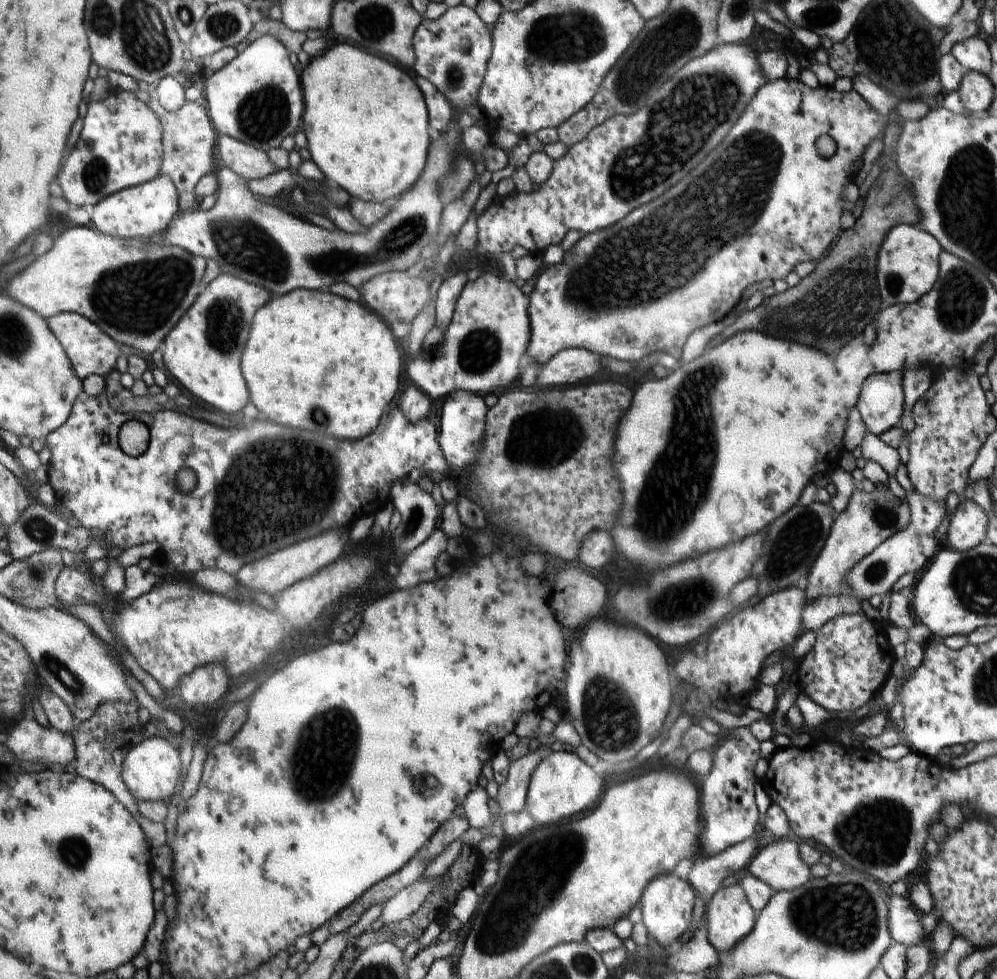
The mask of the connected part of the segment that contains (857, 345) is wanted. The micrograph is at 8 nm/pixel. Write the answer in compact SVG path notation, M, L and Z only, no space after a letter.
M858 336L850 344L846 344L836 358L836 364L840 368L838 374L842 374L846 380L846 406L851 409L857 404L863 382L876 373L869 357L871 346L864 343L862 336Z

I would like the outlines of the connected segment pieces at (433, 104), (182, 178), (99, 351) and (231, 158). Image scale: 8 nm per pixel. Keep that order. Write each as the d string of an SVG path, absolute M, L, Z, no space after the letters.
M417 76L416 82L427 99L432 132L442 134L452 124L454 110L450 107L450 103L445 99L445 96L439 90L436 90L436 87L429 80Z
M154 94L148 106L151 106L164 125L164 158L160 175L169 176L180 194L195 192L195 186L200 178L208 174L212 168L212 154L216 140L216 132L206 116L206 110L202 106L186 101L177 111L168 111Z
M58 313L54 317L47 318L47 322L64 347L79 379L85 379L90 375L105 377L112 369L116 368L116 360L121 355L120 346L111 335L106 334L91 319L78 313Z
M220 135L217 154L220 164L224 164L245 180L261 179L278 171L263 150L228 135Z

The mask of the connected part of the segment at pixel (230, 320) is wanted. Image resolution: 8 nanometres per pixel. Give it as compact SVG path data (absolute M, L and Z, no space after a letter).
M221 272L207 285L200 302L192 306L188 314L190 318L184 314L167 334L167 341L162 347L166 370L204 405L218 408L226 414L240 412L251 399L247 382L242 378L242 350L250 332L252 316L272 297L272 292L263 286L248 284L244 279Z

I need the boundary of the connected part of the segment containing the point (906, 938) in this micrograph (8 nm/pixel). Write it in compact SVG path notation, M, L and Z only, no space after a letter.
M888 890L888 930L891 940L905 945L917 945L922 942L922 915L908 900L893 895Z

